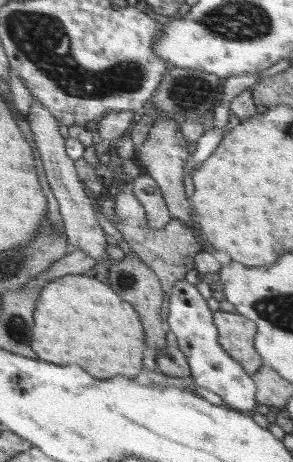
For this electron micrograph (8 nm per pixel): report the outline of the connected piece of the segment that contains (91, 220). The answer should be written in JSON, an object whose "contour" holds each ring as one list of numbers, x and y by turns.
{"contour":[[34,96,26,119,33,132,33,141,43,162,49,187,59,204,58,209,62,216,70,251,82,250,87,252,91,259,97,263,106,261,104,257,108,256,106,253,108,243,106,242,105,232,96,218,93,204,84,193,85,183,78,178,74,161,67,155,65,138,58,131,59,122,50,114,47,106,37,101]]}

